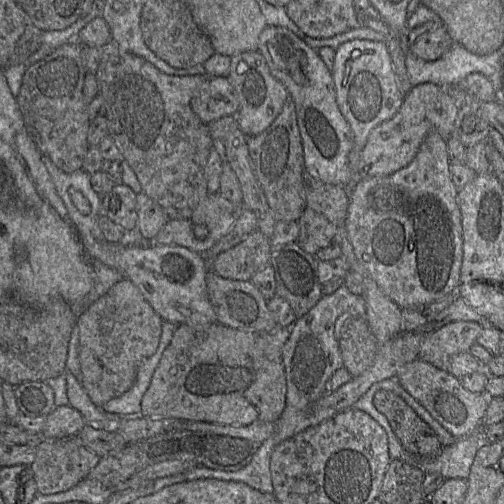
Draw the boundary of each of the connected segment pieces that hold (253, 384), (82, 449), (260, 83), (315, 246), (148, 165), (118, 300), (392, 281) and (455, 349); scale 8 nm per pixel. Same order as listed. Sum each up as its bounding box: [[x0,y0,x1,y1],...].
[[141,322,286,426],[30,436,100,494],[227,50,289,137],[296,207,339,255],[81,40,212,219],[75,277,163,407],[343,130,462,309],[418,321,483,370]]

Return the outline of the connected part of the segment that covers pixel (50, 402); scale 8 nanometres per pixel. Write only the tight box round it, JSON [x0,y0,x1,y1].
[14,381,57,416]

